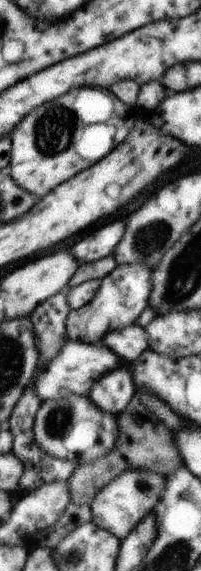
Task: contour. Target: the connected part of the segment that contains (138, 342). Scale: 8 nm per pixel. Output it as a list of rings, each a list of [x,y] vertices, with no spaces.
[[[137,323],[129,327],[109,332],[101,344],[107,346],[113,353],[126,360],[138,359],[149,348],[145,329]]]

